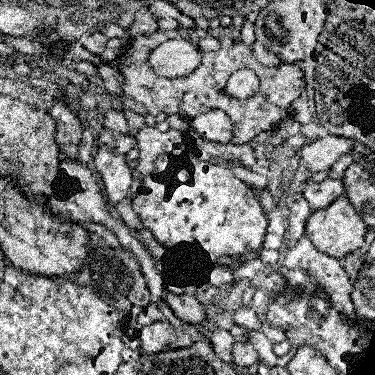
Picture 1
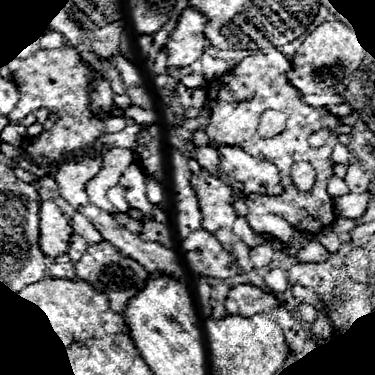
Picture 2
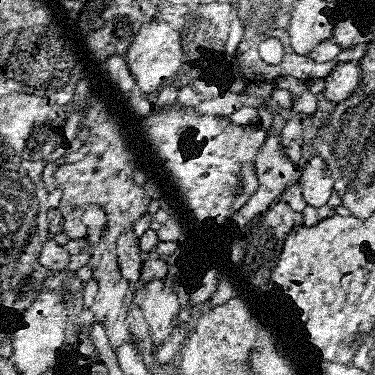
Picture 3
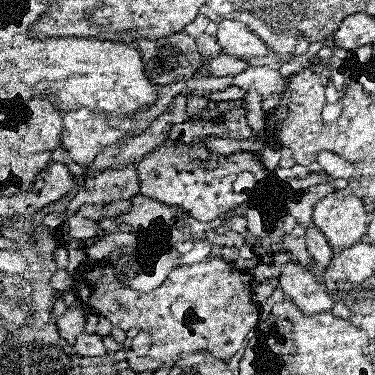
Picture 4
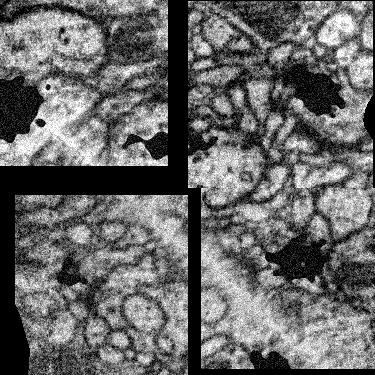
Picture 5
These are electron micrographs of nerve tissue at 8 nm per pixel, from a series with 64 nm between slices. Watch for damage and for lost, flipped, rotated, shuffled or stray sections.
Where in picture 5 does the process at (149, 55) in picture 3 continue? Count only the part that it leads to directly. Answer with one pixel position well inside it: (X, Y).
(346, 204)

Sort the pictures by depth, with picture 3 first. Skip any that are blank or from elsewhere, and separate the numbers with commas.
3, 1, 5, 2, 4

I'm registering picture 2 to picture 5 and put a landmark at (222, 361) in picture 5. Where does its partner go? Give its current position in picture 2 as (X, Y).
(308, 78)

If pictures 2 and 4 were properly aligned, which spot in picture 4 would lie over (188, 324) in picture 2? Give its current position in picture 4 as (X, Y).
(85, 91)

